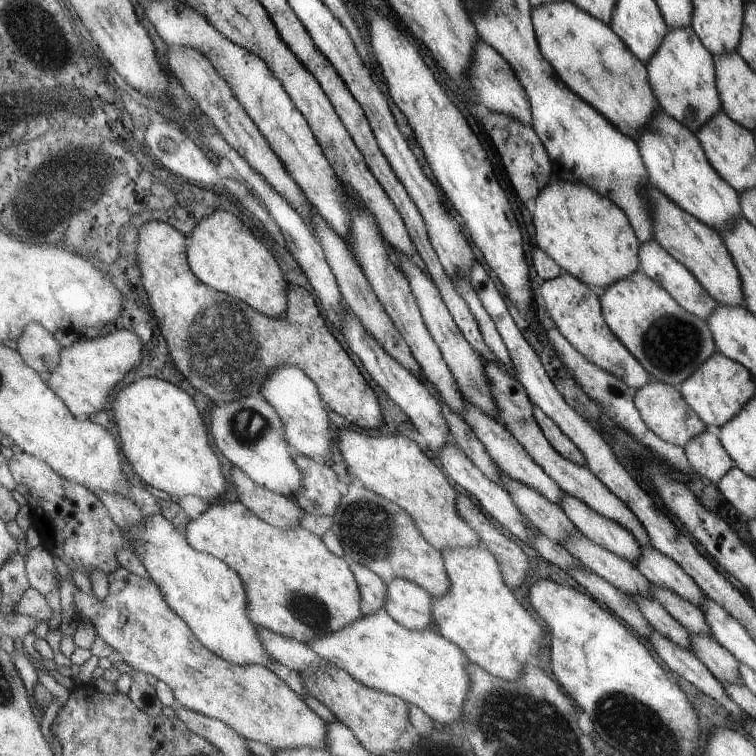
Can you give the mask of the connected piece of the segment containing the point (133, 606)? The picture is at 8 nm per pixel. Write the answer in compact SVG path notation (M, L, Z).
M121 565L108 575L108 596L98 602L93 594L88 594L80 588L74 591L76 612L81 618L88 618L97 627L97 634L106 644L118 651L124 659L138 672L151 674L170 686L176 706L181 706L190 711L204 714L209 718L220 720L228 724L244 739L265 744L270 750L298 750L298 748L316 748L316 750L329 750L328 738L326 738L326 726L324 720L318 718L316 712L312 712L304 700L292 692L283 680L280 680L274 672L264 666L240 666L226 659L220 658L214 651L210 651L201 643L201 640L190 630L184 618L180 618L170 604L166 602L165 595L158 588L158 584L151 579L140 578Z

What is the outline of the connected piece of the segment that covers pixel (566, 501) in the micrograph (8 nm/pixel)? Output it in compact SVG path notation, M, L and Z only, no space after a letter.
M565 494L558 506L561 506L584 537L618 554L620 558L626 558L634 565L638 564L642 549L626 526L594 512L586 502L574 496Z

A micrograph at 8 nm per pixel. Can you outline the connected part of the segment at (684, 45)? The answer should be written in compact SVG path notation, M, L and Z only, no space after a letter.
M692 27L669 29L662 46L645 65L649 82L662 110L689 127L694 134L722 109L713 55L705 48Z

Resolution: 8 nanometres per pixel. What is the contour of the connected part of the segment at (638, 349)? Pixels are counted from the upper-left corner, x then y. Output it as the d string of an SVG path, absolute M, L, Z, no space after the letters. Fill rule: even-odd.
M642 270L606 287L601 303L613 333L656 381L679 387L716 351L709 323L687 311Z

